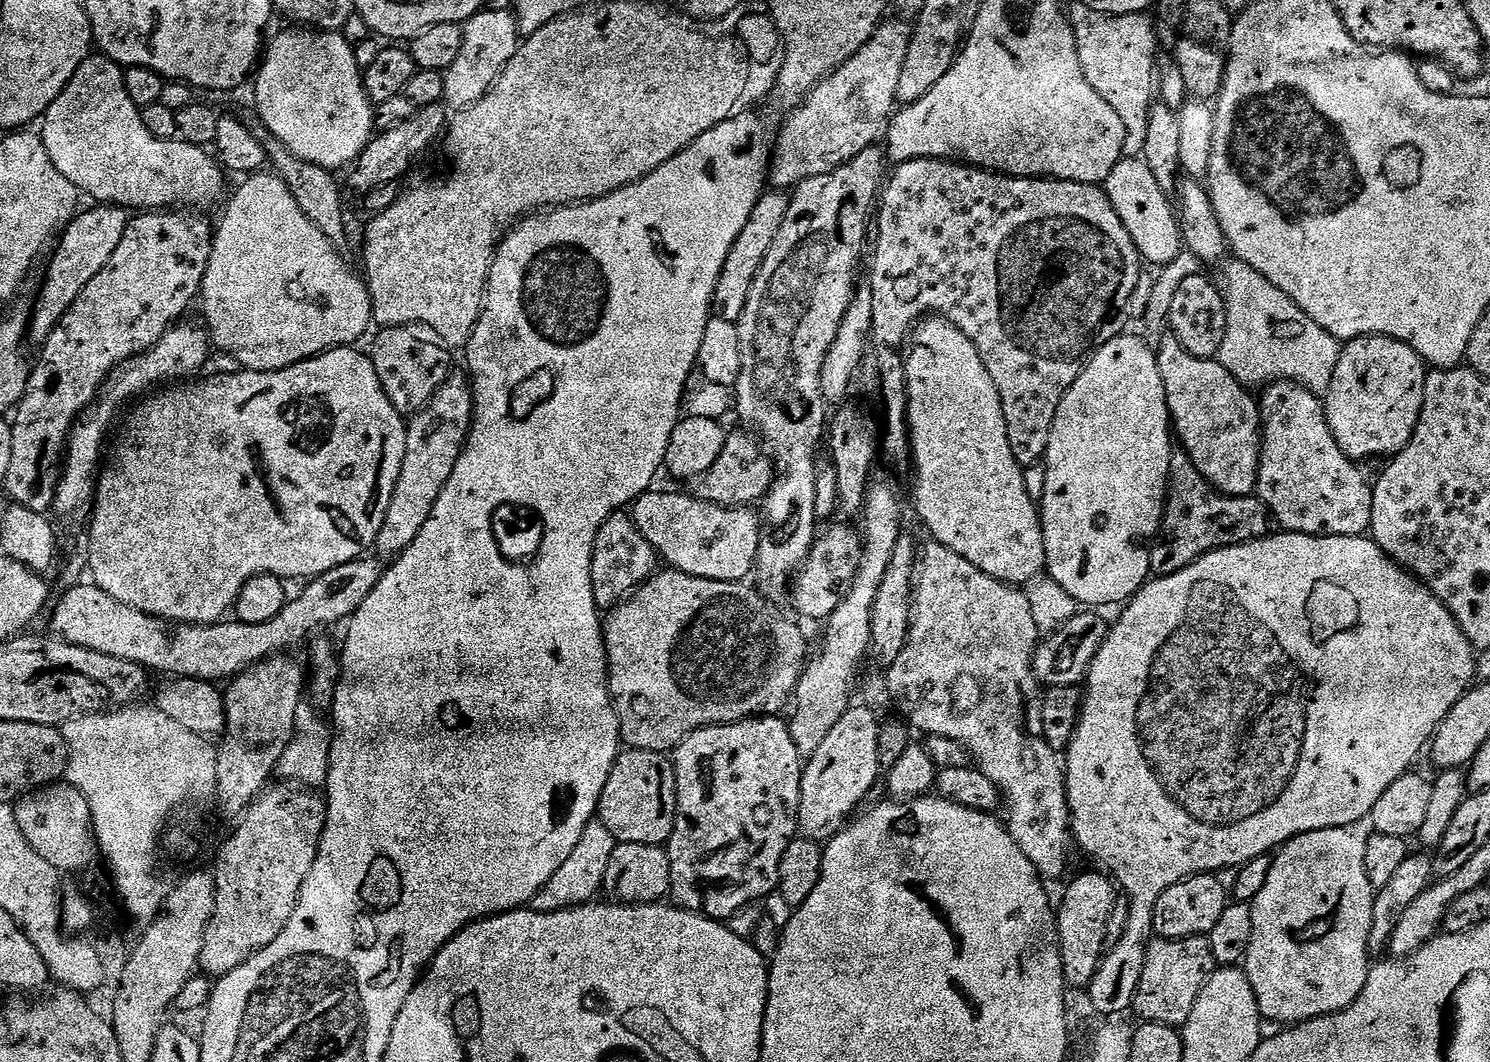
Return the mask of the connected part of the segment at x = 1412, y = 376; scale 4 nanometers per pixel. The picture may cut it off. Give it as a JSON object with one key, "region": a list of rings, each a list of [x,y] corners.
{"region":[[[1363,336],[1347,341],[1340,349],[1334,378],[1323,397],[1324,413],[1334,434],[1334,442],[1338,442],[1340,449],[1357,462],[1365,462],[1371,456],[1391,458],[1402,451],[1414,434],[1414,426],[1418,426],[1425,375],[1424,360],[1413,348],[1406,346],[1406,342],[1389,336]]]}

